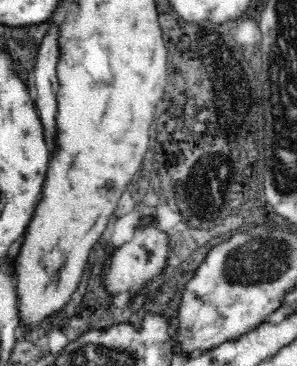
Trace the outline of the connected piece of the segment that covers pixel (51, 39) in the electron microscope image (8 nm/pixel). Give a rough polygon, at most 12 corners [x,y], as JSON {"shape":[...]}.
{"shape":[[59,26],[38,47],[32,87],[44,132],[58,136]]}

